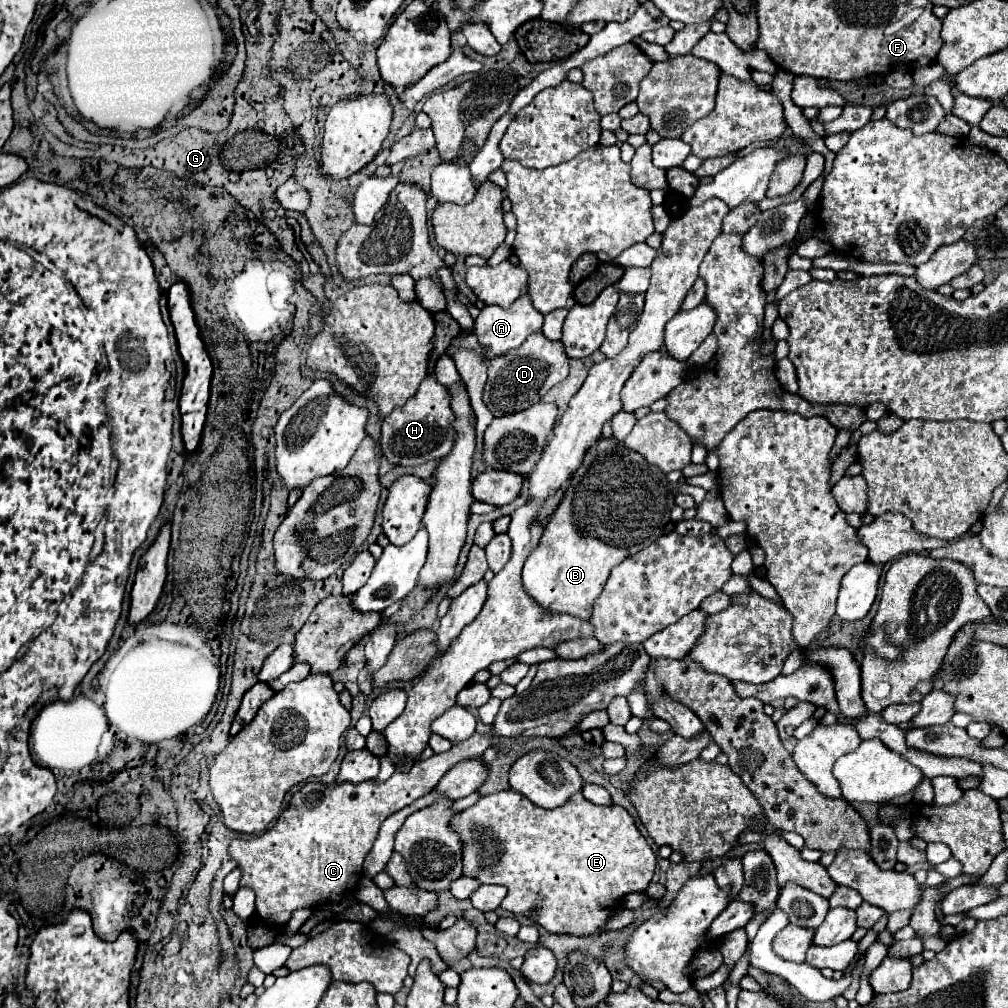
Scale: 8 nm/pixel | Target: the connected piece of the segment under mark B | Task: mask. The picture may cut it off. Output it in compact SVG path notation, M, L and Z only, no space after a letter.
M600 438L590 452L586 452L582 468L578 468L566 488L564 500L548 518L538 548L524 564L522 582L528 596L550 614L572 614L582 620L590 620L592 604L602 592L610 570L664 534L674 506L674 492L670 488L672 484L666 480L666 474L648 464L638 452L626 450L616 438Z

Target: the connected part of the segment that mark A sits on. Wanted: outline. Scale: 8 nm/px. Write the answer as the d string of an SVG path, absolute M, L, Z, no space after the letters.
M524 292L520 298L516 298L508 308L502 306L484 306L480 310L480 316L476 318L474 332L478 334L480 344L488 346L488 358L500 356L512 348L518 348L532 332L538 332L544 324L544 314L530 304L530 294Z

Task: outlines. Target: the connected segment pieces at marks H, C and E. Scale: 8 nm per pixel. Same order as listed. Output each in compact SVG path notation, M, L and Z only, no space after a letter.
M428 374L418 386L416 394L408 398L404 406L396 406L384 418L382 438L380 438L382 454L392 464L402 464L402 466L418 466L428 460L438 460L450 454L456 438L456 430L452 426L456 416L450 408L450 400L452 400L452 394L448 386L440 384L436 380L436 374Z
M470 736L462 744L452 746L450 752L416 760L408 774L394 772L386 782L304 784L292 794L286 810L272 828L260 836L234 838L230 842L230 856L242 872L240 888L254 890L258 916L272 926L286 926L292 912L314 908L322 900L330 900L330 896L344 896L360 882L364 858L374 846L380 824L392 812L432 792L450 764L480 756L488 746L492 746L488 736Z
M504 790L504 792L496 792L496 794L486 794L482 796L472 808L458 812L456 818L452 820L452 828L462 836L464 842L464 876L472 876L478 878L482 884L502 884L508 888L506 898L502 900L502 908L514 914L522 914L528 918L534 918L534 922L538 926L542 926L544 930L558 934L558 932L566 932L566 934L594 934L604 930L608 916L620 906L620 898L624 894L630 892L644 892L644 888L648 886L648 882L652 880L654 868L656 868L656 856L650 848L650 844L646 842L646 838L640 834L640 830L636 828L634 818L628 814L626 808L622 806L594 806L592 802L588 802L582 794L572 796L562 808L554 808L554 810L542 810L536 804L532 804L526 796L522 796L520 792L514 790Z

